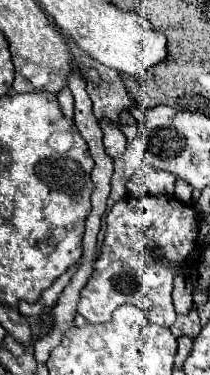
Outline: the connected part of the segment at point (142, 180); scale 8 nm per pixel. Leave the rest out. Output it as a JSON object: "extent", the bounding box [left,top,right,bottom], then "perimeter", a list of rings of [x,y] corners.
{"extent":[125,166,175,196],"perimeter":[[[141,166],[133,178],[125,184],[127,192],[131,196],[141,196],[141,194],[163,194],[165,192],[173,192],[175,186],[175,176],[171,172],[163,172],[163,170],[155,170],[151,166]]]}

